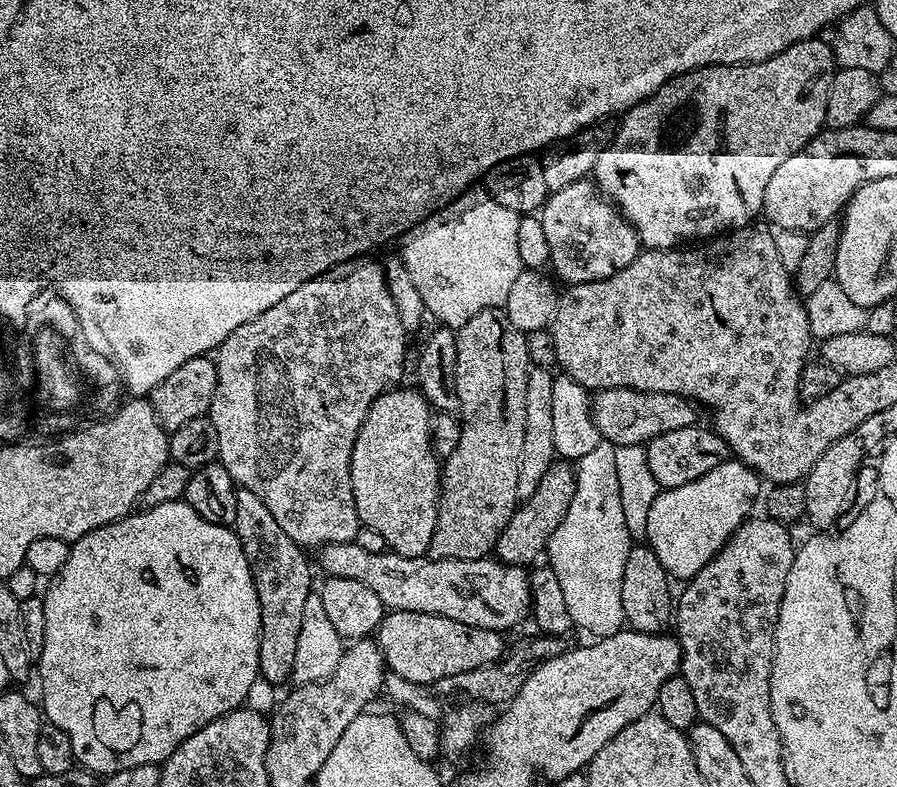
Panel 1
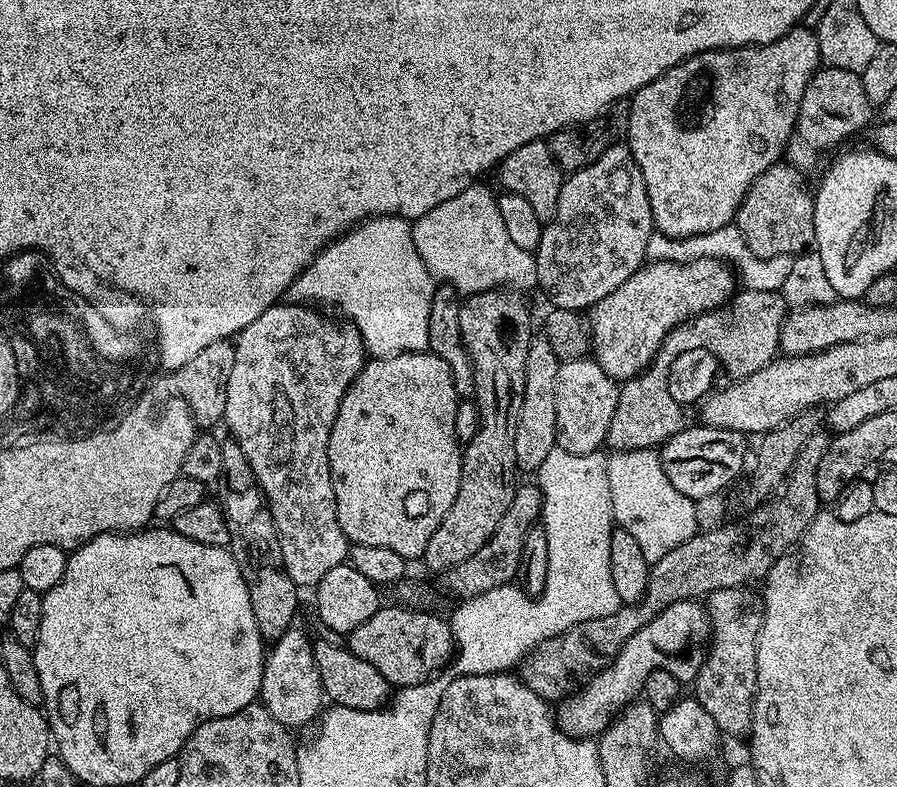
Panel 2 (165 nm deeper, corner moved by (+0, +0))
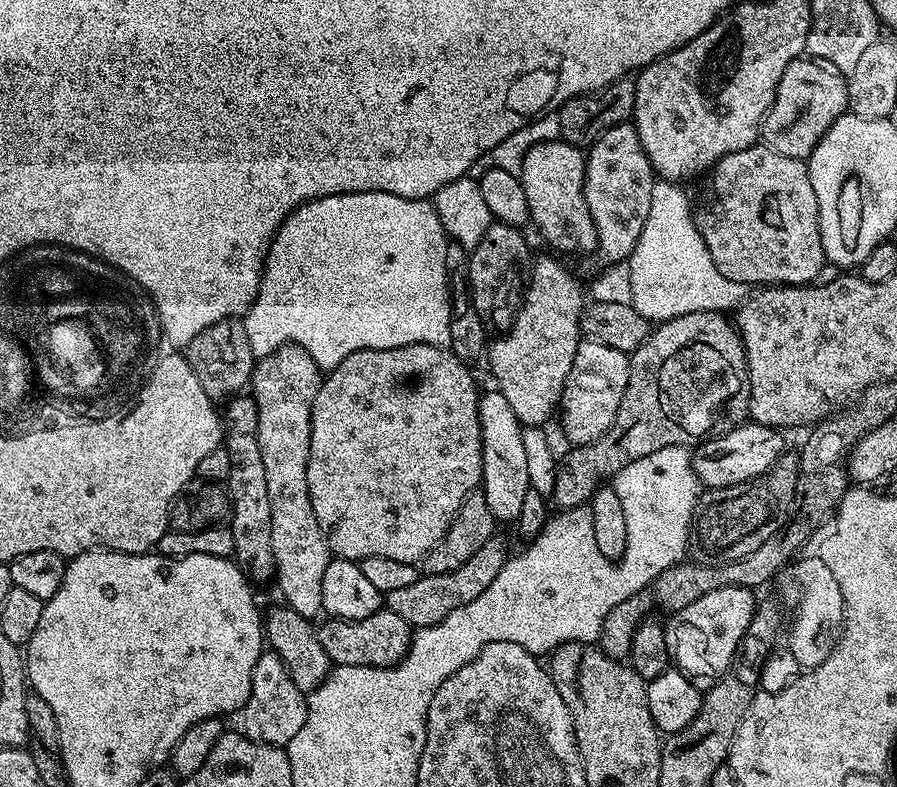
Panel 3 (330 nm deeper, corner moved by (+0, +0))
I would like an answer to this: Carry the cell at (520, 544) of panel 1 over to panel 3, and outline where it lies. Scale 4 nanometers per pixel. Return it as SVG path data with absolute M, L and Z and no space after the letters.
M494 534L488 539L486 546L482 546L482 550L478 550L478 554L470 558L470 562L462 562L458 570L433 576L421 574L411 586L390 590L386 594L386 606L394 614L398 614L398 618L406 618L413 629L433 628L435 624L442 622L442 618L446 618L446 614L474 602L474 598L478 598L478 594L482 594L482 590L488 589L490 582L498 578L498 570L502 570L508 559L510 551L504 545L503 538L500 534Z

